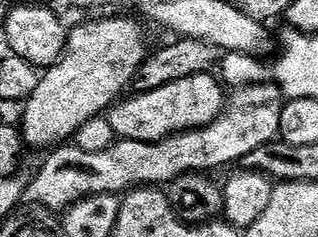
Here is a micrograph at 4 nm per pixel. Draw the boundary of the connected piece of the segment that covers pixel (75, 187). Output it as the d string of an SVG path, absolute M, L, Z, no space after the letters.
M266 81L256 83L254 87L234 90L228 96L225 110L208 127L180 131L154 143L118 139L103 149L103 153L87 153L75 145L58 146L46 154L49 156L38 169L37 176L28 180L25 199L61 213L92 195L121 197L142 187L161 189L174 183L180 175L213 173L216 167L240 164L247 153L255 153L255 149L274 142L280 136L279 121L285 105L280 87Z

